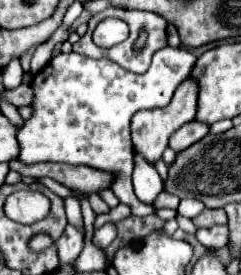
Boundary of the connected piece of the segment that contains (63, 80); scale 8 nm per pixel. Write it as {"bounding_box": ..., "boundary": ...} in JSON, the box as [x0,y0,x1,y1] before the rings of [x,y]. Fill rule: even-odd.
{"bounding_box":[18,48,196,216],"boundary":[[[162,48],[152,57],[148,72],[144,74],[132,74],[112,60],[100,58],[88,58],[76,52],[64,54],[60,52],[54,56],[34,78],[32,78],[32,90],[34,90],[34,114],[30,120],[26,120],[24,128],[18,132],[18,144],[20,144],[20,160],[26,164],[34,162],[68,162],[72,165],[85,165],[96,170],[110,172],[114,176],[112,180],[112,192],[118,196],[120,202],[132,206],[134,216],[148,216],[154,214],[154,206],[144,204],[136,198],[132,188],[132,170],[134,170],[134,150],[130,142],[130,118],[134,112],[144,108],[158,108],[166,106],[172,100],[174,90],[182,80],[188,78],[192,66],[196,62],[196,56],[190,54],[184,48]]]}

